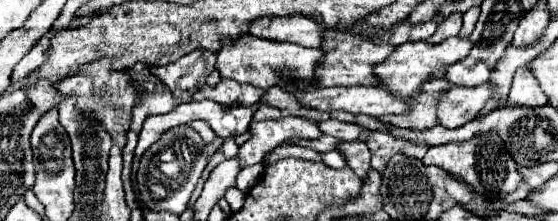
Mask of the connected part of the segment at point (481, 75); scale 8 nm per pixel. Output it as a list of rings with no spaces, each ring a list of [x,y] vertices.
[[[451,66],[445,74],[445,80],[451,82],[453,86],[479,86],[489,80],[489,68],[475,66],[475,68],[465,68],[465,66]]]

